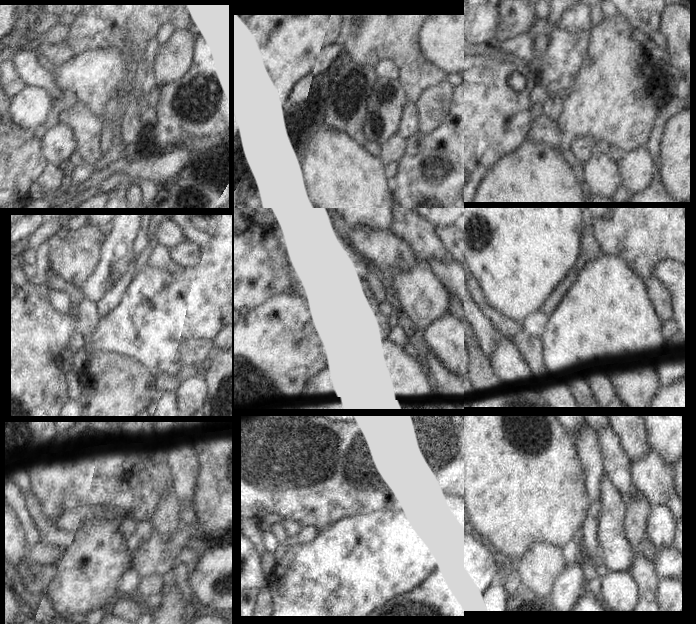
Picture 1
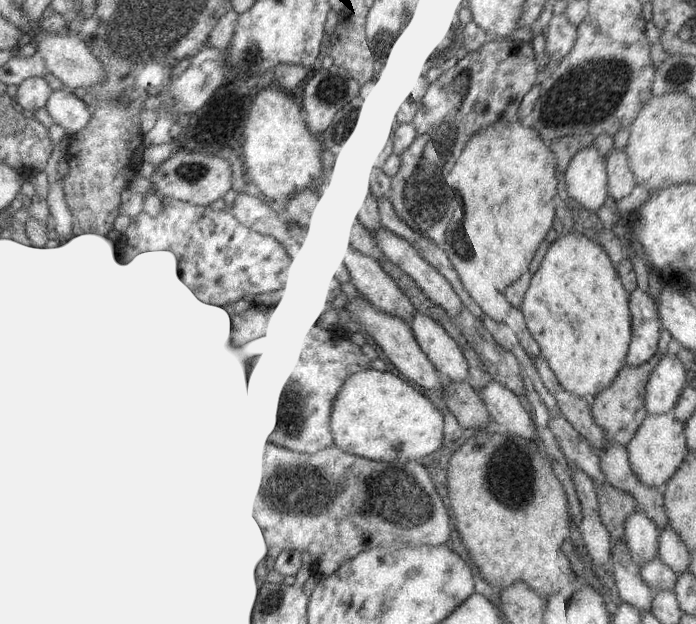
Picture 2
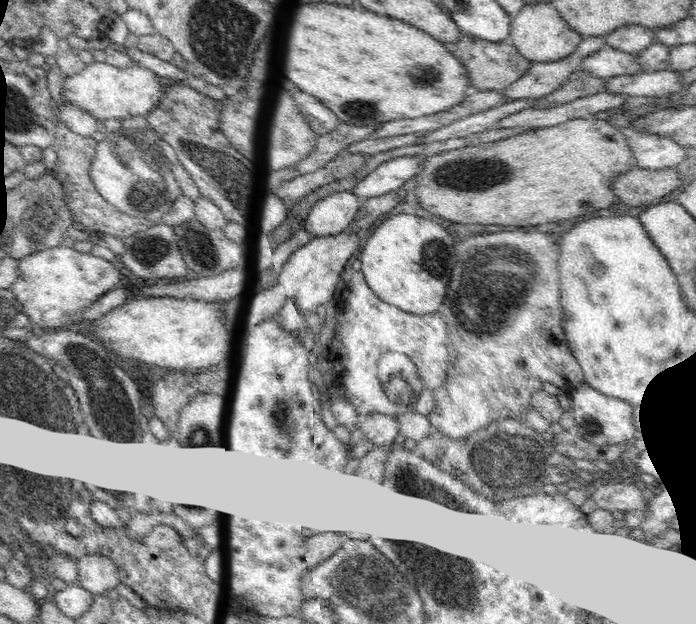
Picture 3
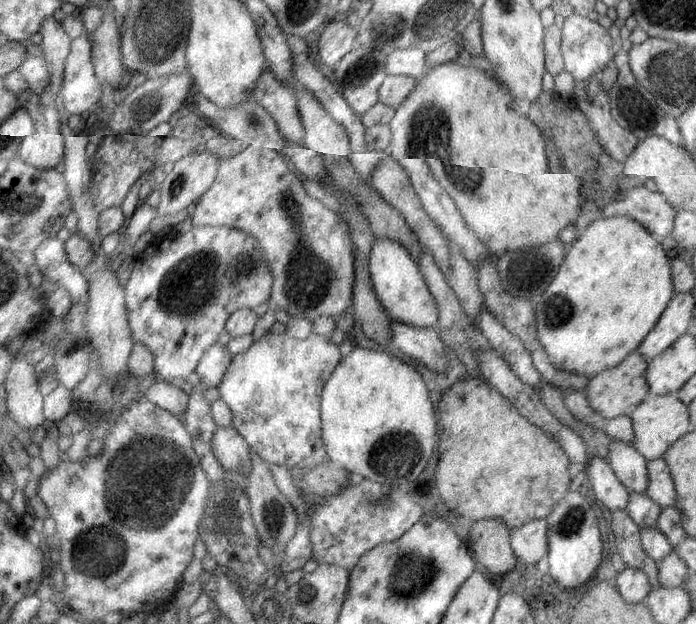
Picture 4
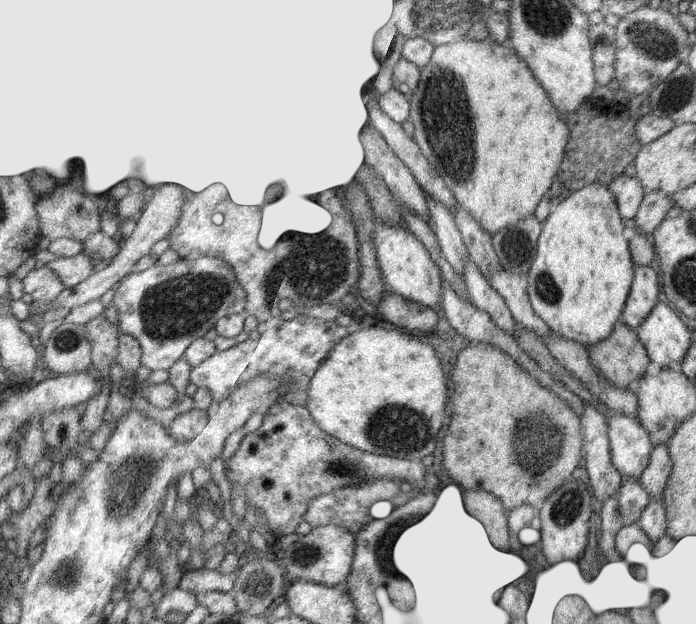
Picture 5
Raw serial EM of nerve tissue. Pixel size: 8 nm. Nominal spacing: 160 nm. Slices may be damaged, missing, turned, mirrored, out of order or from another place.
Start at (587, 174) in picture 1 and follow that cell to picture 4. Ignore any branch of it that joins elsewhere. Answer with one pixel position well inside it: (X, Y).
(648, 208)

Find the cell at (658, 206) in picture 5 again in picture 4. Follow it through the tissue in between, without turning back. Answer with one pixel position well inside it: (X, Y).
(688, 227)

